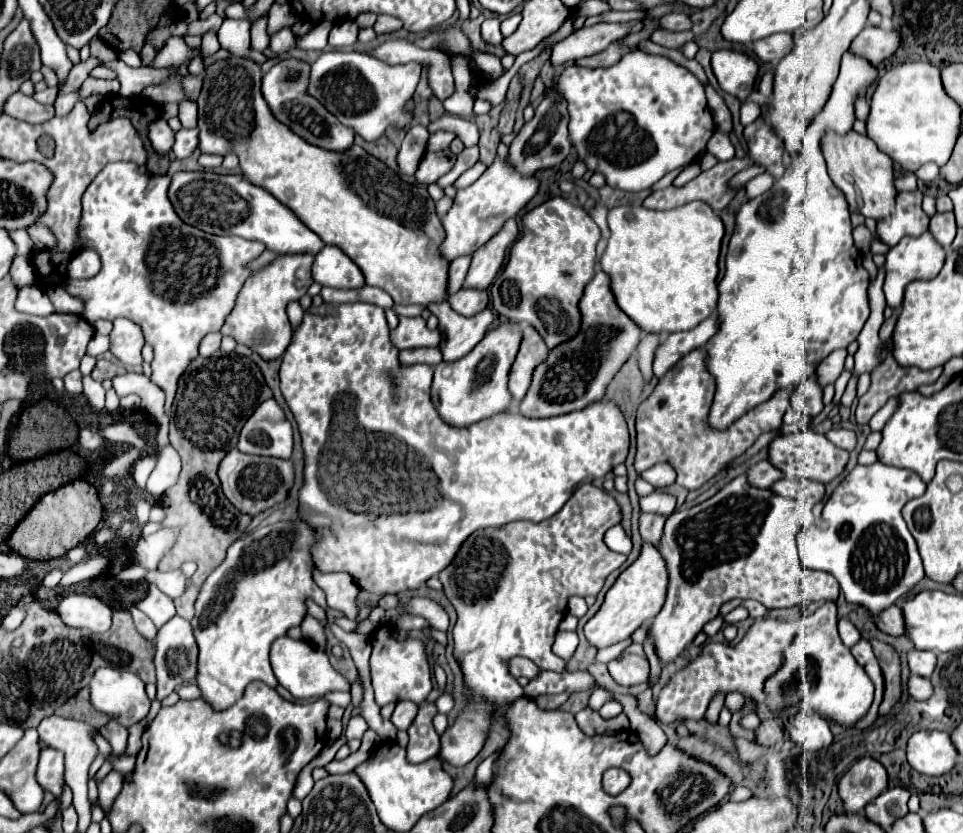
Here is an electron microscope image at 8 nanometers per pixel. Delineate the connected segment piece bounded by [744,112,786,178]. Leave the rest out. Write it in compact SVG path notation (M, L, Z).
M764 112L762 116L744 128L744 138L748 142L750 156L754 164L762 164L766 172L780 178L784 172L784 146L780 136L774 132L774 128L766 122Z

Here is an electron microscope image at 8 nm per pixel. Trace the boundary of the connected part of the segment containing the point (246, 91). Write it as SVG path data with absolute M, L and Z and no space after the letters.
M234 56L206 68L204 92L200 92L198 98L198 150L202 154L226 156L228 146L232 146L232 152L238 156L240 168L248 182L274 194L304 224L308 224L312 232L320 234L324 244L338 246L346 256L350 256L364 272L366 284L384 288L396 306L420 304L426 308L434 302L438 304L448 300L450 260L440 254L440 244L444 242L446 232L434 210L434 200L426 190L428 186L404 182L382 160L370 156L356 144L344 152L332 152L308 144L272 116L268 104L262 98L260 80L260 64L250 58Z

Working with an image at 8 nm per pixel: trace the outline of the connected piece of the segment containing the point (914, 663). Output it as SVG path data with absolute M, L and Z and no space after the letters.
M912 650L908 652L908 666L912 674L930 678L932 672L936 670L936 654L924 650Z

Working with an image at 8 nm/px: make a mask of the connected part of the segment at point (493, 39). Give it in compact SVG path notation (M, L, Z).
M490 18L490 20L484 20L482 24L482 38L486 44L490 46L502 46L502 32L500 32L500 20L498 18Z

